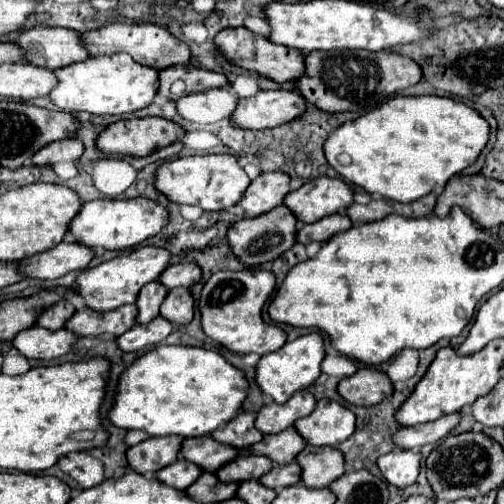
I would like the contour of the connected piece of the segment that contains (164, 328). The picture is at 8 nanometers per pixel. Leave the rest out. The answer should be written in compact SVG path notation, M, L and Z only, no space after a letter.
M157 317L151 323L133 325L129 331L119 335L117 345L123 351L141 351L141 349L147 349L147 347L161 343L171 331L173 331L173 323L169 323L163 317Z

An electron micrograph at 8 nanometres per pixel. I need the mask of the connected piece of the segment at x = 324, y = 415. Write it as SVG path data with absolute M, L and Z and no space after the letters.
M321 399L311 415L297 419L295 429L309 445L335 447L353 435L355 419L353 411L343 407L339 401Z

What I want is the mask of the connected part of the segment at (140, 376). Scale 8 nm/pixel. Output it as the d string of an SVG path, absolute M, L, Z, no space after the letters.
M159 345L145 355L141 355L129 369L119 377L115 405L109 411L109 419L123 429L143 429L151 437L181 435L181 437L203 437L211 435L221 425L229 423L243 407L249 393L249 381L245 373L231 363L227 363L219 353L203 347L183 347L183 345Z

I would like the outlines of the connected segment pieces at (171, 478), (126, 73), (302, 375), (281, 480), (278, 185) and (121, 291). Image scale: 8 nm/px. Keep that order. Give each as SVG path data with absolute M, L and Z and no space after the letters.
M177 459L173 465L161 469L155 473L155 477L171 487L177 487L181 491L185 491L197 477L201 475L201 467L189 463L187 459Z
M115 53L109 57L89 57L87 61L73 63L69 67L57 69L55 73L59 85L49 93L49 97L61 111L123 115L149 107L153 103L153 97L157 95L157 69L145 67L125 53Z
M309 333L297 337L295 341L285 343L279 351L267 353L261 357L257 365L257 383L265 395L269 395L275 403L285 403L295 391L307 389L321 375L321 361L325 357L323 337L319 333Z
M297 463L275 465L259 481L265 487L271 487L271 489L283 489L283 487L289 487L289 485L297 485L301 481L301 467Z
M261 173L257 179L251 181L239 205L249 213L249 217L257 217L281 205L287 193L291 193L291 177L287 173Z
M151 245L137 247L135 251L131 251L127 255L119 255L97 267L81 271L81 275L77 277L79 295L87 301L87 307L91 307L95 311L111 311L121 305L135 303L139 289L143 285L147 285L149 281L157 279L163 273L163 269L167 269L169 261L171 261L171 255L163 247L151 247Z

